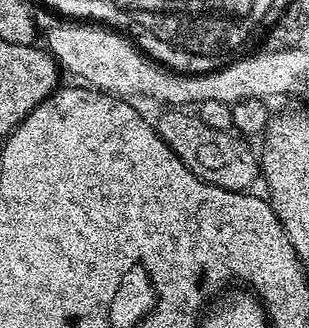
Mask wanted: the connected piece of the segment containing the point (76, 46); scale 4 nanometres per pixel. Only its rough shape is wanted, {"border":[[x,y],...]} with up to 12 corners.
{"border":[[56,23],[47,51],[67,75],[160,106],[259,100],[248,55],[181,74],[127,35]]}

